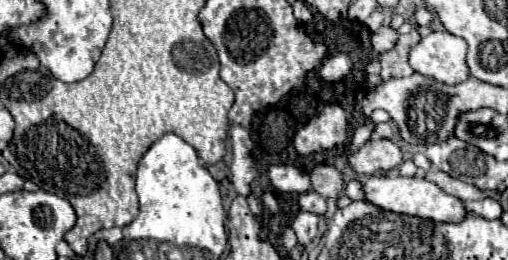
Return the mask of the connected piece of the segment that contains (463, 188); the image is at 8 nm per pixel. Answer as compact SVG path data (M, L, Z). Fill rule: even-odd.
M431 169L427 175L425 175L427 181L435 181L435 185L439 185L439 189L443 189L445 193L451 193L453 197L459 197L461 201L475 201L475 199L483 199L483 191L479 191L477 187L473 185L467 185L459 179L453 179L451 175L443 173L443 171L437 171L437 169Z

